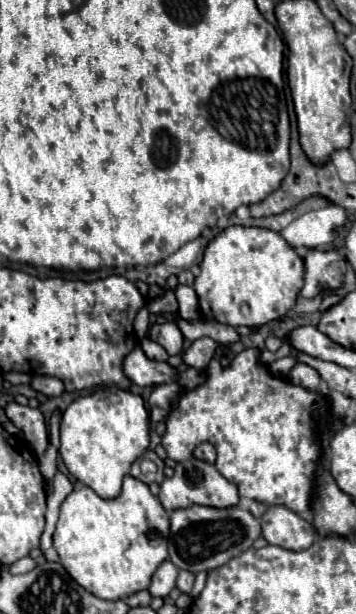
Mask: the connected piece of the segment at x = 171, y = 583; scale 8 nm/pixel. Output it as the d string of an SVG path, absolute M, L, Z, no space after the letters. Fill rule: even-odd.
M163 561L159 565L159 569L155 571L151 585L149 585L149 593L153 597L167 597L169 591L175 587L175 579L177 579L177 567L171 561Z

